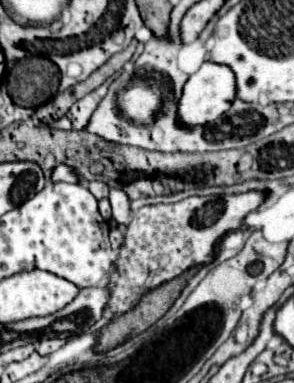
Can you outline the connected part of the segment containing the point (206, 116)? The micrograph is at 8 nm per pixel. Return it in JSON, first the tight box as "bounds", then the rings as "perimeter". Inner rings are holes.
{"bounds":[178,61,236,127],"perimeter":[[[206,61],[194,75],[190,75],[190,79],[184,87],[180,107],[178,107],[180,121],[190,127],[210,123],[214,119],[218,119],[222,113],[226,113],[234,99],[236,99],[236,77],[234,77],[232,69],[228,65],[218,65],[218,63]]]}

